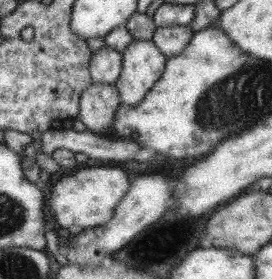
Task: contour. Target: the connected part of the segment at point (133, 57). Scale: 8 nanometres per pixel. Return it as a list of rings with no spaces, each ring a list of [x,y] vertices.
[[[135,39],[122,54],[121,75],[115,86],[121,96],[121,105],[134,107],[163,75],[168,57],[152,40]]]

